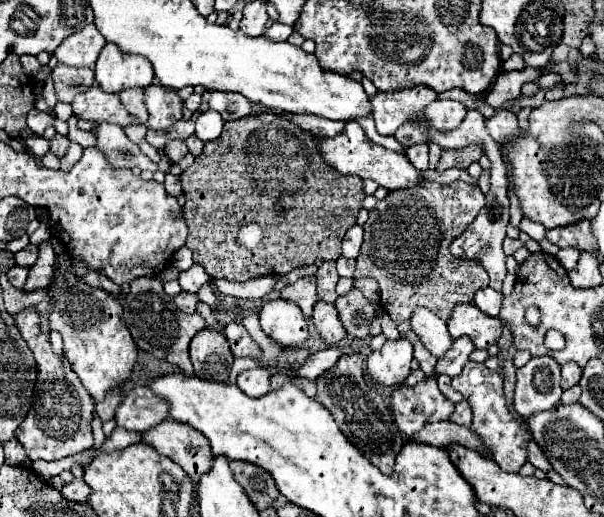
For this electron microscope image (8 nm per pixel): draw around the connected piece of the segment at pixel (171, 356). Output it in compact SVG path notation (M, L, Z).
M141 277L131 283L131 291L125 299L121 299L123 305L123 319L127 329L131 331L135 343L153 353L157 359L167 359L169 363L177 365L187 375L193 375L193 365L189 359L189 343L193 335L201 329L205 329L205 319L197 313L187 315L173 307L173 303L163 301L161 297L153 295L153 277Z

